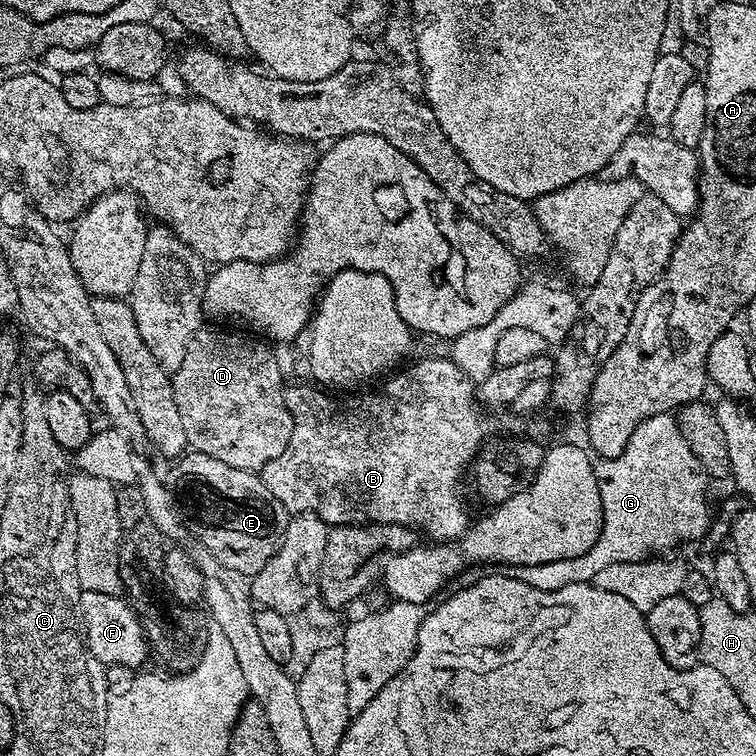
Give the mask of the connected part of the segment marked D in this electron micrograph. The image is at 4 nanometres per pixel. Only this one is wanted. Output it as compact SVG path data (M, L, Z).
M204 326L190 338L186 358L182 358L182 366L178 366L172 376L174 403L178 405L186 438L189 442L200 440L199 451L226 462L226 466L259 473L266 462L272 462L286 450L294 430L294 418L290 418L290 410L286 410L284 401L286 381L280 377L280 364L263 339L236 330L216 331L220 332L211 332Z

